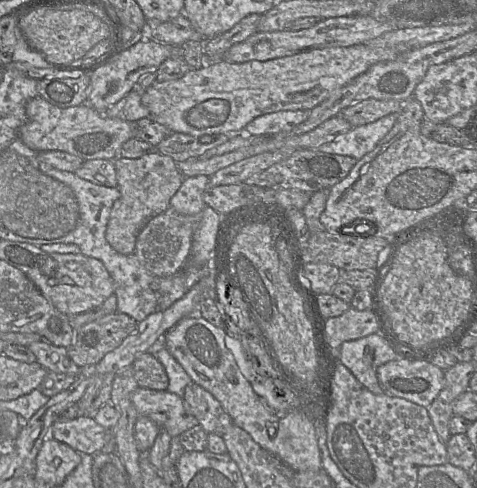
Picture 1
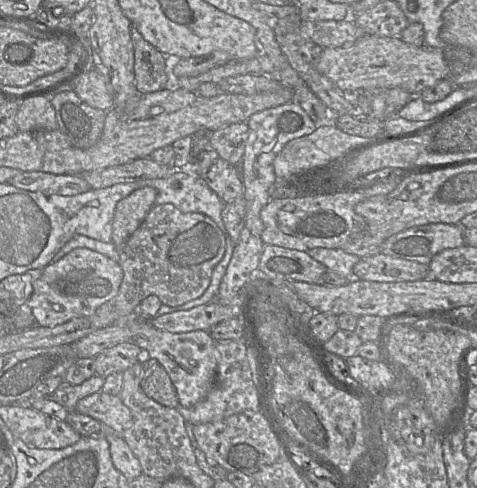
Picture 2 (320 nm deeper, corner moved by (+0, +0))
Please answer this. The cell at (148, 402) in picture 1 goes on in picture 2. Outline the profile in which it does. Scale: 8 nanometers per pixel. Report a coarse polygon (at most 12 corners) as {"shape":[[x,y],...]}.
{"shape":[[101,391],[78,401],[75,411],[122,435],[132,426],[120,397]]}

